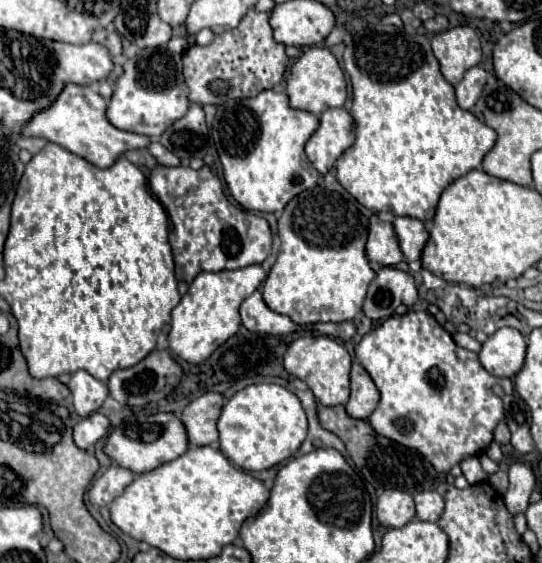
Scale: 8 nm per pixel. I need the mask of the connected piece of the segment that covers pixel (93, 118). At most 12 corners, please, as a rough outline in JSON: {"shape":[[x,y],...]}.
{"shape":[[66,85],[22,135],[48,139],[100,169],[146,135],[116,129],[106,99]]}

